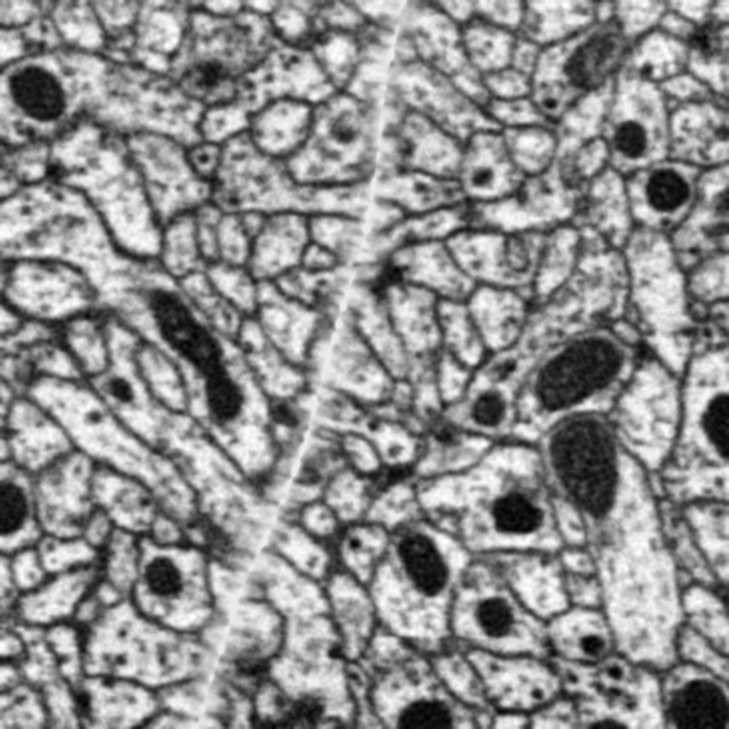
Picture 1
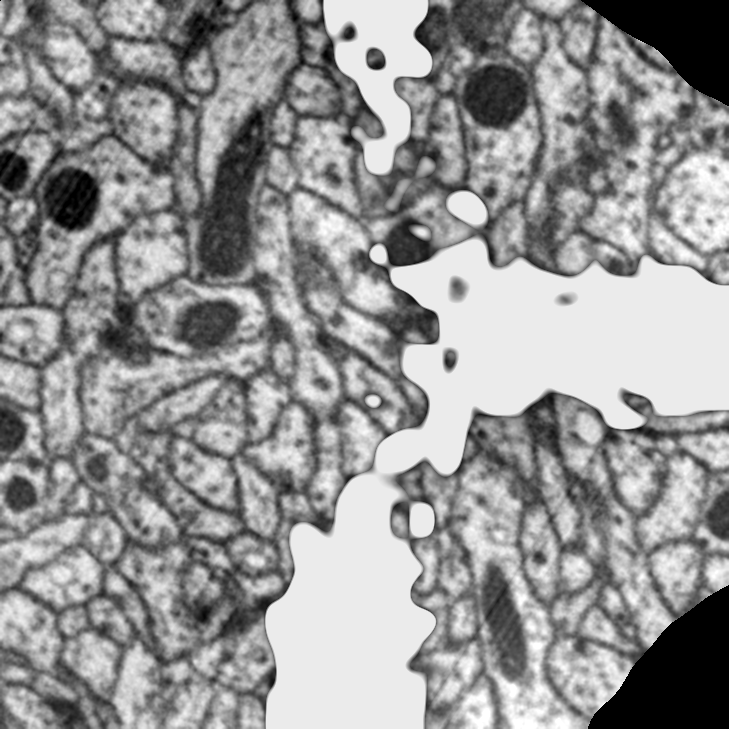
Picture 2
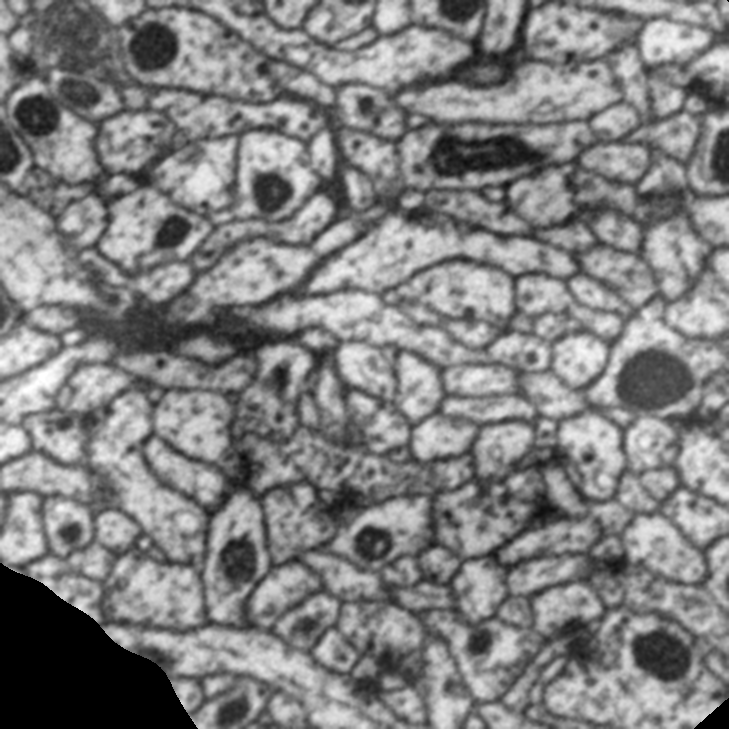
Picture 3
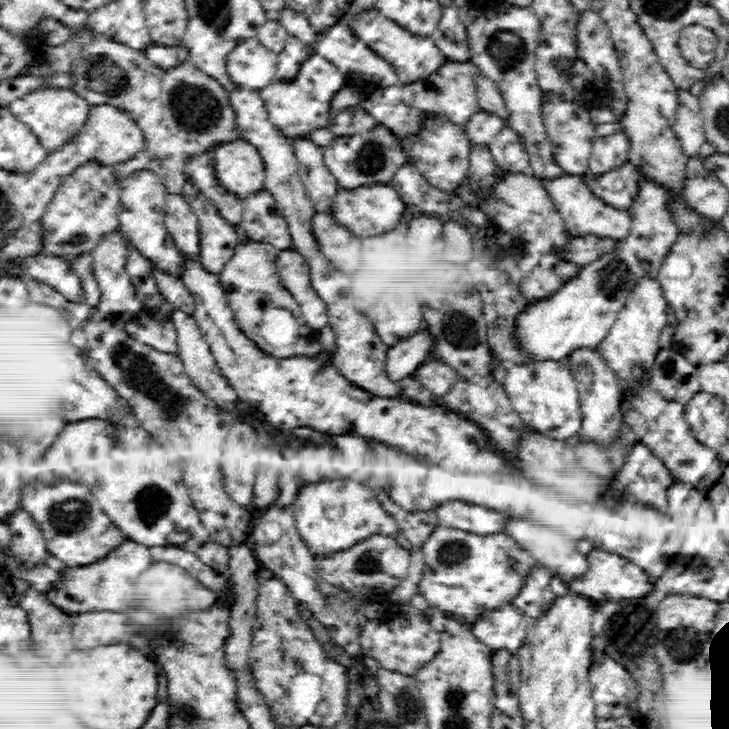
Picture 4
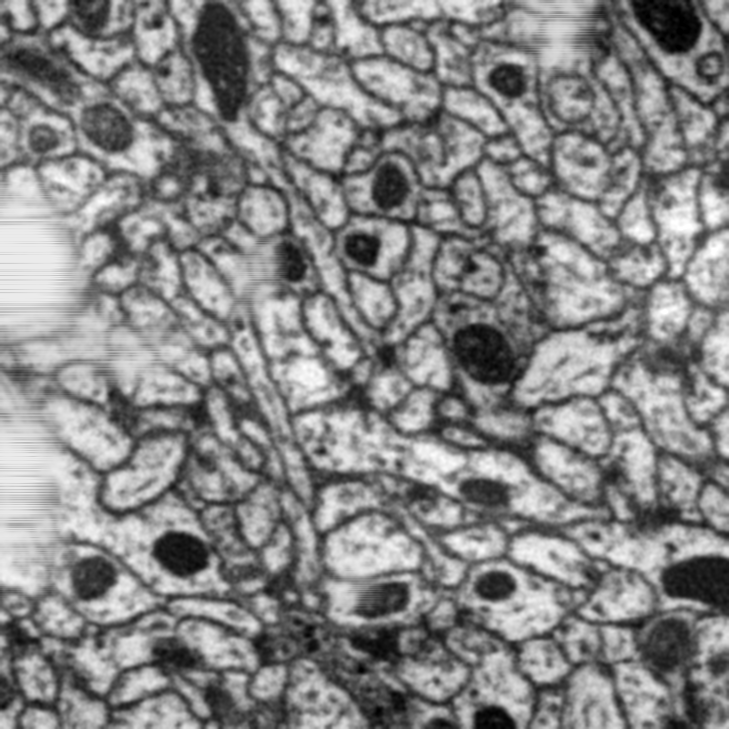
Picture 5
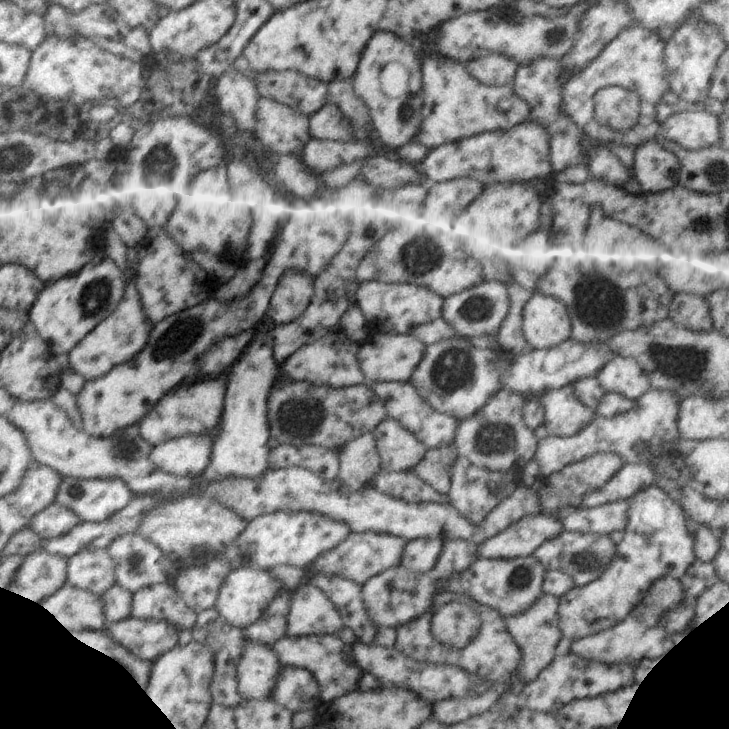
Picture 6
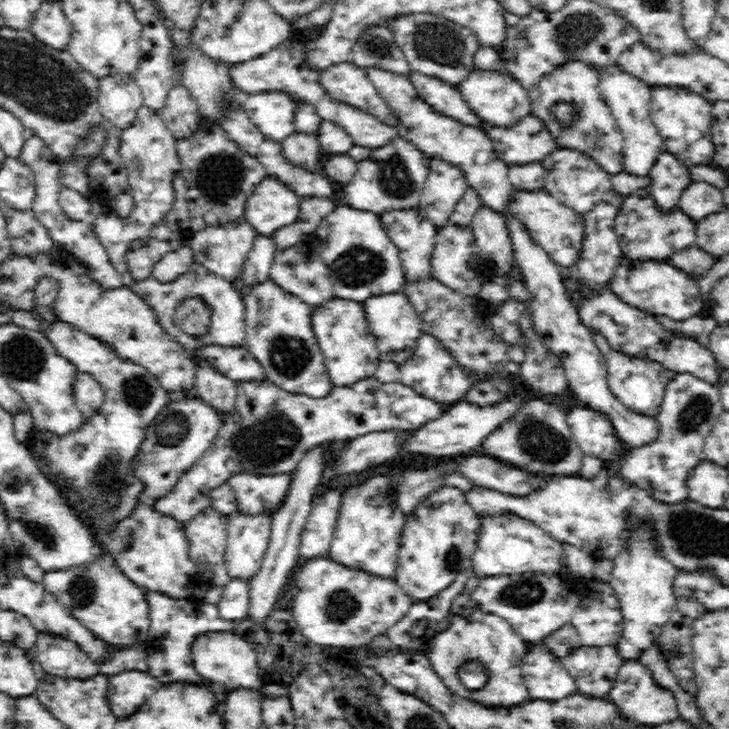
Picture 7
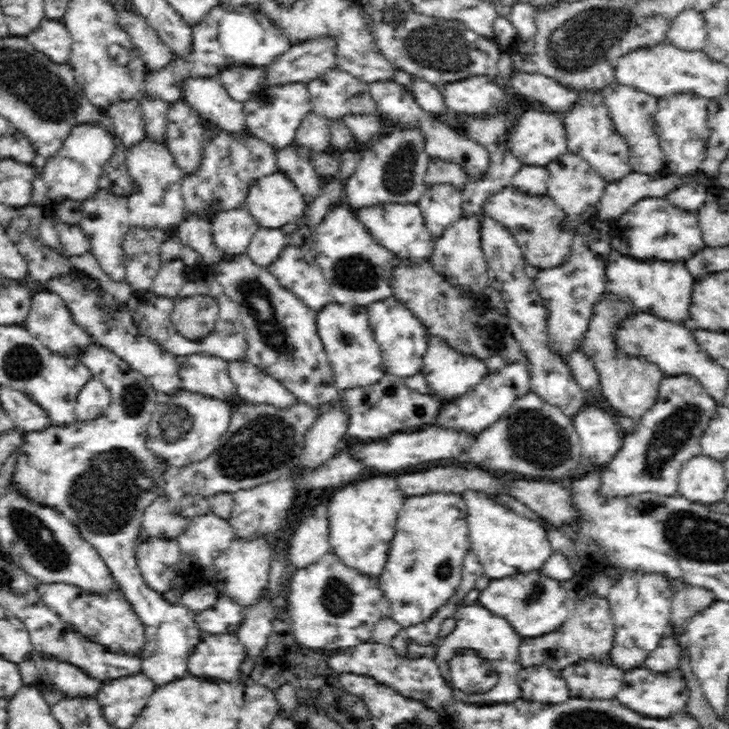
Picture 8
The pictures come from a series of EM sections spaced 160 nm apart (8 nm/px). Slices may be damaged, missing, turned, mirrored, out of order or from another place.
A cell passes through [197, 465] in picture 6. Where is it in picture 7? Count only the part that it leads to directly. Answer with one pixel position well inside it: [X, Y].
[594, 433]

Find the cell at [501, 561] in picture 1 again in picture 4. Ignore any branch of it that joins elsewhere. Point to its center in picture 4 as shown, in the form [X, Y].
[467, 575]

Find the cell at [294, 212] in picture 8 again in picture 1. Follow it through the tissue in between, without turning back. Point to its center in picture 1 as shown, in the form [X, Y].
[279, 247]

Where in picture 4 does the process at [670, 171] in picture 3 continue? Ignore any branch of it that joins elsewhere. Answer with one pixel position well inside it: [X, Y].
[87, 204]

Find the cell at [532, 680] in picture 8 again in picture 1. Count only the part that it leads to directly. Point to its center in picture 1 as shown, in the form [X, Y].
[581, 633]

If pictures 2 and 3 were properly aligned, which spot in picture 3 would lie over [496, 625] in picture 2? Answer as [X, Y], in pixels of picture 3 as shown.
[656, 222]

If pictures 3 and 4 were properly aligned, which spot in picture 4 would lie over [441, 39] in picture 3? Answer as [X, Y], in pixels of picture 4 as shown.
[118, 494]

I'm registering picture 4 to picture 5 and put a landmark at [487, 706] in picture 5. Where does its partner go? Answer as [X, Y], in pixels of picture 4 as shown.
[448, 678]

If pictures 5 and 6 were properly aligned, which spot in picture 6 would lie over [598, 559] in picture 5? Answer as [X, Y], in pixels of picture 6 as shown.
[68, 392]

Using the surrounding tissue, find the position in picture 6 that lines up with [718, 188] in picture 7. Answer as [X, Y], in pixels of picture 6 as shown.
[303, 703]

